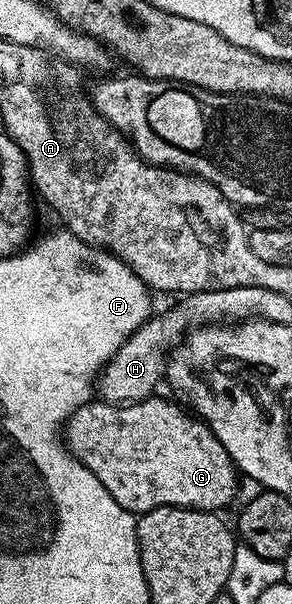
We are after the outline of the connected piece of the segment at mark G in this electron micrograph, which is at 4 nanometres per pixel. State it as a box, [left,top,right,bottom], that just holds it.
[64,398,240,513]

